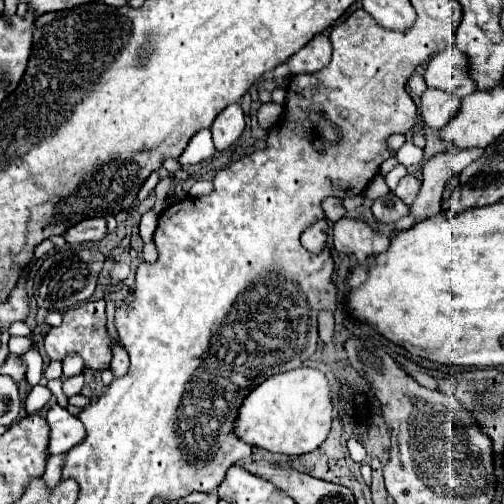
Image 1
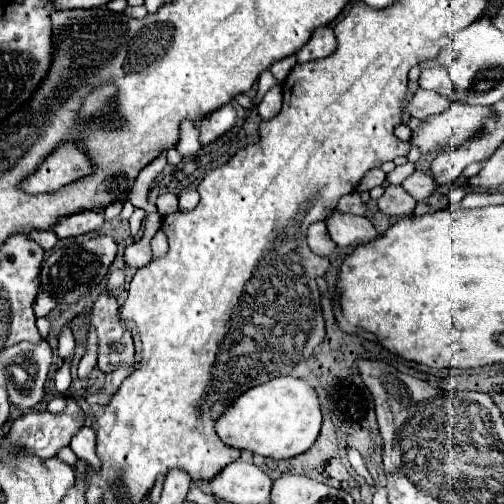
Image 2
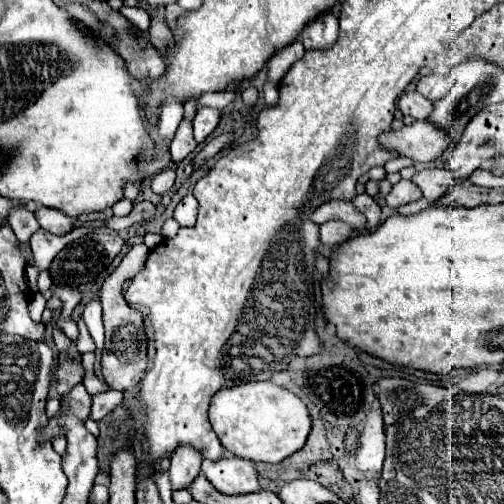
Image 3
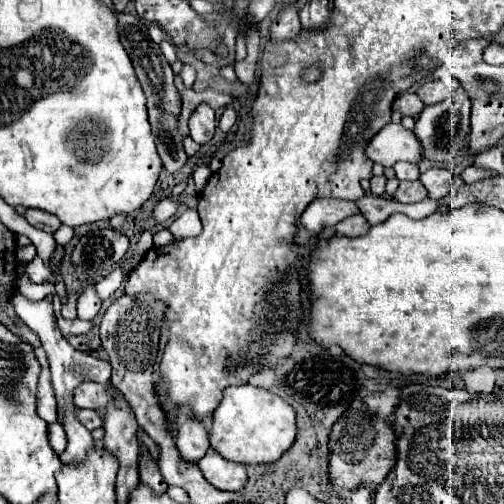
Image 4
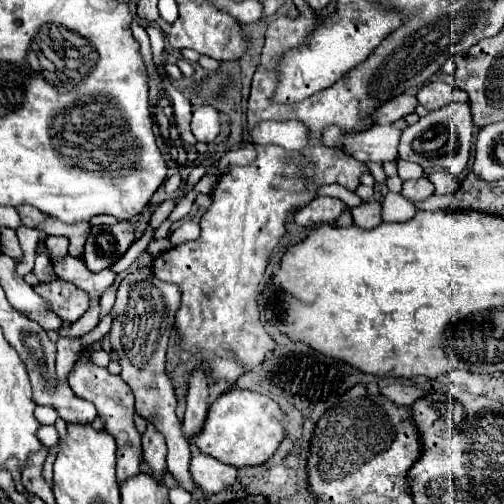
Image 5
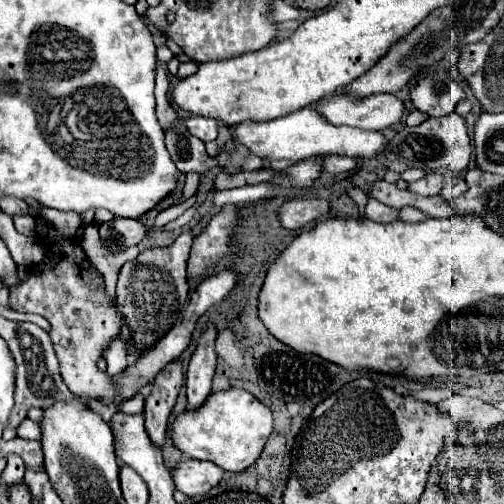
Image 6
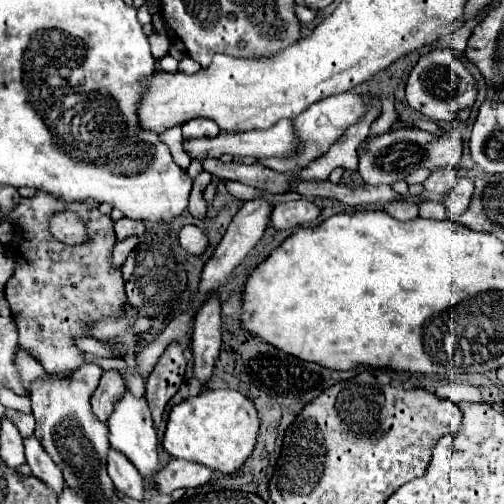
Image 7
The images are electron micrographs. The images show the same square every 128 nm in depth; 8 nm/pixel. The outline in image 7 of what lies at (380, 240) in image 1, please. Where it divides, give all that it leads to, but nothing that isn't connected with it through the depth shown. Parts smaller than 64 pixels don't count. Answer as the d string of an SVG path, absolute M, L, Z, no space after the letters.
M304 198L282 202L282 204L276 204L272 210L272 226L276 230L290 230L294 226L316 220L318 214L320 214L320 208L314 202L308 202Z

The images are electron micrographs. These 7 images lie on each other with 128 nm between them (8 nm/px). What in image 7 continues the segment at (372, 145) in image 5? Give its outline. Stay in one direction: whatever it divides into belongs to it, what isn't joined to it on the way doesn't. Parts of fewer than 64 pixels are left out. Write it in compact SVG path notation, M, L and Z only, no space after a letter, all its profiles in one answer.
M280 120L276 126L268 130L250 130L240 134L220 134L214 138L184 138L182 140L184 152L190 158L220 158L222 154L232 156L254 156L258 160L270 158L270 156L290 156L296 152L296 136L292 132L292 120Z

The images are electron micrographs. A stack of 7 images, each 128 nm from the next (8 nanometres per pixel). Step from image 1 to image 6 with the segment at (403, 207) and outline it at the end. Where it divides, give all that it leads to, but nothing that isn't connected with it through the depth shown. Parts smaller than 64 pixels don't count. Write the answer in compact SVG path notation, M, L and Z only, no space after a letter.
M432 172L432 174L426 174L422 180L416 180L408 186L412 192L420 194L420 196L434 196L434 194L440 194L440 190L444 188L444 174L440 172Z

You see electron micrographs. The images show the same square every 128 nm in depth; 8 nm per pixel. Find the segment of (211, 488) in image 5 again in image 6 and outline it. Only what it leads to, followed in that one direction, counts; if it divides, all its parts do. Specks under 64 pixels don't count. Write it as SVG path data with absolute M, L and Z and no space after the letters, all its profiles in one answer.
M184 456L174 468L172 480L176 490L184 492L186 496L200 496L216 486L222 480L222 474L224 470L212 462L200 462Z

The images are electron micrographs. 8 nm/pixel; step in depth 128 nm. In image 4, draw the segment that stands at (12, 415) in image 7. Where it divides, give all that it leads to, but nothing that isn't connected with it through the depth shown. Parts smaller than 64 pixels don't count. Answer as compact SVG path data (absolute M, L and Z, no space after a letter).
M58 422L48 424L48 440L50 440L50 444L52 444L52 448L54 448L56 454L64 452L64 448L66 448L66 436L64 436L64 428Z

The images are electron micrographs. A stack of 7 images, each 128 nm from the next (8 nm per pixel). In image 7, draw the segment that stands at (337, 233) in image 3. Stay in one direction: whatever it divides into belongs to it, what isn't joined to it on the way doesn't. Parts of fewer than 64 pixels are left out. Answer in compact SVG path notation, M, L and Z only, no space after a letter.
M396 200L386 204L384 208L390 216L394 216L396 220L414 220L418 216L418 204L406 202L406 200Z

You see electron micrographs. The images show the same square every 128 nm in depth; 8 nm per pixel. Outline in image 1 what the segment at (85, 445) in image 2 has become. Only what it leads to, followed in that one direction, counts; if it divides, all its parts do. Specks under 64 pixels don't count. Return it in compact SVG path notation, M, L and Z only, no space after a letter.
M60 404L50 406L46 420L50 424L50 446L48 446L50 454L68 452L74 446L78 446L86 436L84 424Z

